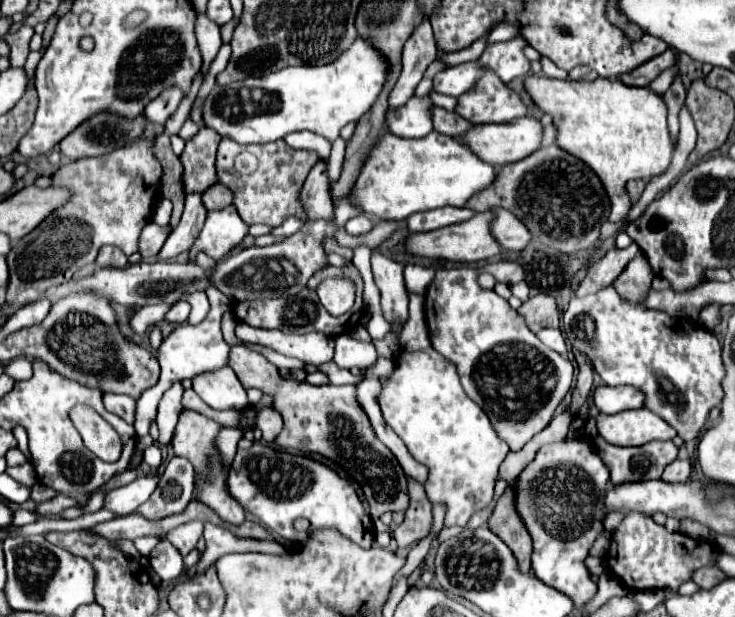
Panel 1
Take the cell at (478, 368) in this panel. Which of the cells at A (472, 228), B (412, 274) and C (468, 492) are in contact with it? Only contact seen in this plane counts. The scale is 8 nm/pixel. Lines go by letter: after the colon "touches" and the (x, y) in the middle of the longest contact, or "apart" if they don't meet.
A: touches (466, 264)
B: touches (430, 282)
C: touches (471, 398)

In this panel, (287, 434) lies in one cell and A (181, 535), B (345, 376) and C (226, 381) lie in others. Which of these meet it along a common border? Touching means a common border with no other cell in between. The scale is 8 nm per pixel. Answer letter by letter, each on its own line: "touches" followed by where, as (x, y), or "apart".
A: apart
B: touches (341, 384)
C: touches (237, 377)

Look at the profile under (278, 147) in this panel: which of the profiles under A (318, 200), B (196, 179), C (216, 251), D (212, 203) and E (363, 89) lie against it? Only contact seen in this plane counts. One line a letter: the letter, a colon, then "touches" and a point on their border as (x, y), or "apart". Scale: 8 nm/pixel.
A: touches (301, 189)
B: touches (215, 160)
C: touches (239, 215)
D: touches (228, 189)
E: touches (250, 143)

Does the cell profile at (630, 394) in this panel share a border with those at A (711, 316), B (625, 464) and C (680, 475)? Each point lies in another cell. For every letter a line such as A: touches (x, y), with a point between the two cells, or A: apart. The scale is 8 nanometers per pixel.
A: apart
B: apart
C: apart

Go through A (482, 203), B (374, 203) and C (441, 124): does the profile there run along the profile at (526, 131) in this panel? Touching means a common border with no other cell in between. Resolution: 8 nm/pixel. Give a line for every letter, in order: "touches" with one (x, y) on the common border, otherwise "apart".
A: touches (521, 159)
B: touches (477, 154)
C: touches (468, 132)

